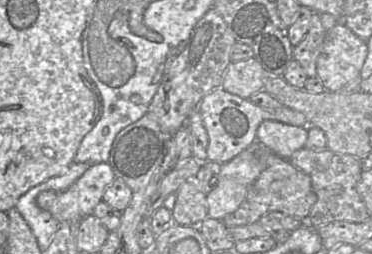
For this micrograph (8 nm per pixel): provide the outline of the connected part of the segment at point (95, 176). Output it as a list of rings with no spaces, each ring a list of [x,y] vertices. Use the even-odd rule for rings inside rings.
[[[94,164],[64,191],[47,190],[38,194],[38,207],[51,213],[59,222],[81,221],[92,214],[94,207],[102,201],[106,188],[115,180],[111,166]]]

